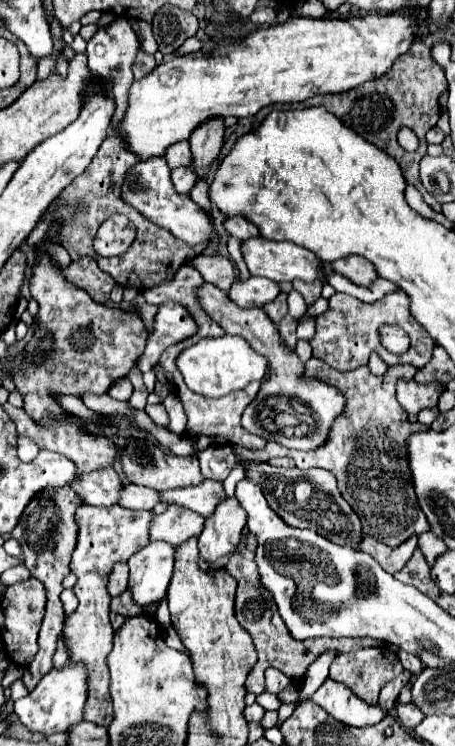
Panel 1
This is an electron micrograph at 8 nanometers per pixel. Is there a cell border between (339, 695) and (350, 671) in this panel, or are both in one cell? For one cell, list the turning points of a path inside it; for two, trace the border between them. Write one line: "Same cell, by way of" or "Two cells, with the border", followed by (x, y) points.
Two cells, with the border (329, 678), (332, 681), (346, 685), (354, 695), (357, 695), (367, 704), (379, 705)

